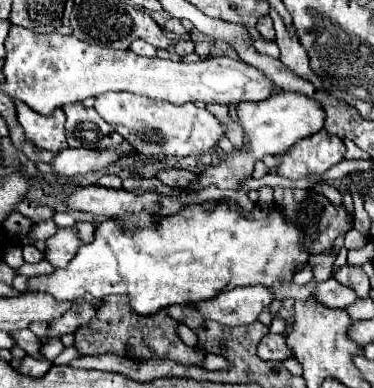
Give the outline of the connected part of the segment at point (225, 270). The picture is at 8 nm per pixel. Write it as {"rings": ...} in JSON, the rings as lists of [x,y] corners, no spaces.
{"rings":[[[219,204],[213,212],[203,210],[203,206],[191,206],[181,214],[175,216],[163,216],[155,222],[155,226],[139,228],[139,230],[123,230],[115,220],[105,220],[97,226],[95,238],[89,244],[83,244],[75,258],[65,268],[55,268],[53,274],[47,276],[33,276],[27,280],[29,292],[47,292],[59,302],[73,302],[73,308],[67,310],[57,322],[49,324],[47,336],[41,338],[41,344],[45,344],[49,338],[61,338],[65,334],[75,334],[81,326],[87,326],[97,316],[97,306],[91,302],[79,300],[85,296],[103,300],[111,294],[127,294],[131,310],[141,316],[151,316],[157,310],[171,306],[171,304],[193,304],[201,300],[209,300],[217,296],[221,290],[237,288],[237,286],[251,286],[251,284],[263,284],[271,286],[277,280],[289,282],[295,264],[307,262],[309,254],[301,248],[301,230],[297,232],[297,226],[289,226],[279,214],[277,208],[271,212],[261,212],[259,206],[255,206],[253,212],[237,212],[231,204]]]}

